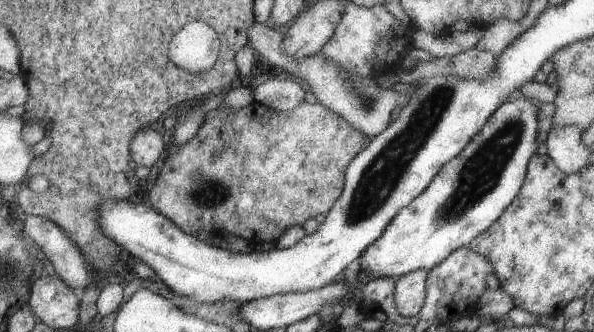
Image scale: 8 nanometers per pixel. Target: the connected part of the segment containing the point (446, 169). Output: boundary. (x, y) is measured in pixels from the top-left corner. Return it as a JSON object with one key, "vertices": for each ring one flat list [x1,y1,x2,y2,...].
{"vertices":[[521,94,501,104,493,112,493,116,487,120,487,124,481,128,481,132,477,132,477,136,465,146,465,150,455,160,449,160,449,164,441,168,441,172,435,176,429,188,425,188,425,192,421,192,409,206,397,212,397,216,391,220,385,232,377,238,377,242,369,244,369,248,365,248,365,252,357,258,357,266,381,278,387,278,387,276,401,278,415,270,431,272,431,268,439,266,441,260,445,260,457,248,467,246,473,238,477,238,487,228,491,228,505,214,505,210,517,198,517,192,525,184,529,160,533,158,539,146,537,144,539,108,541,108,541,102,533,98,523,98]]}

